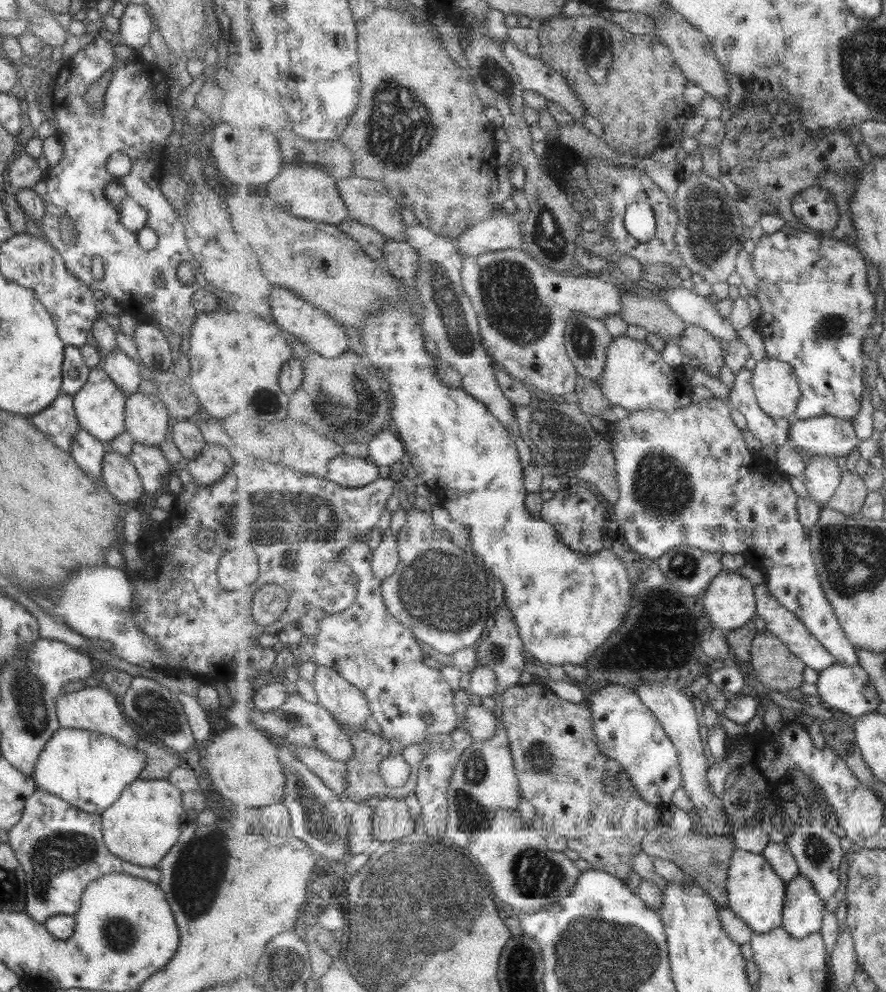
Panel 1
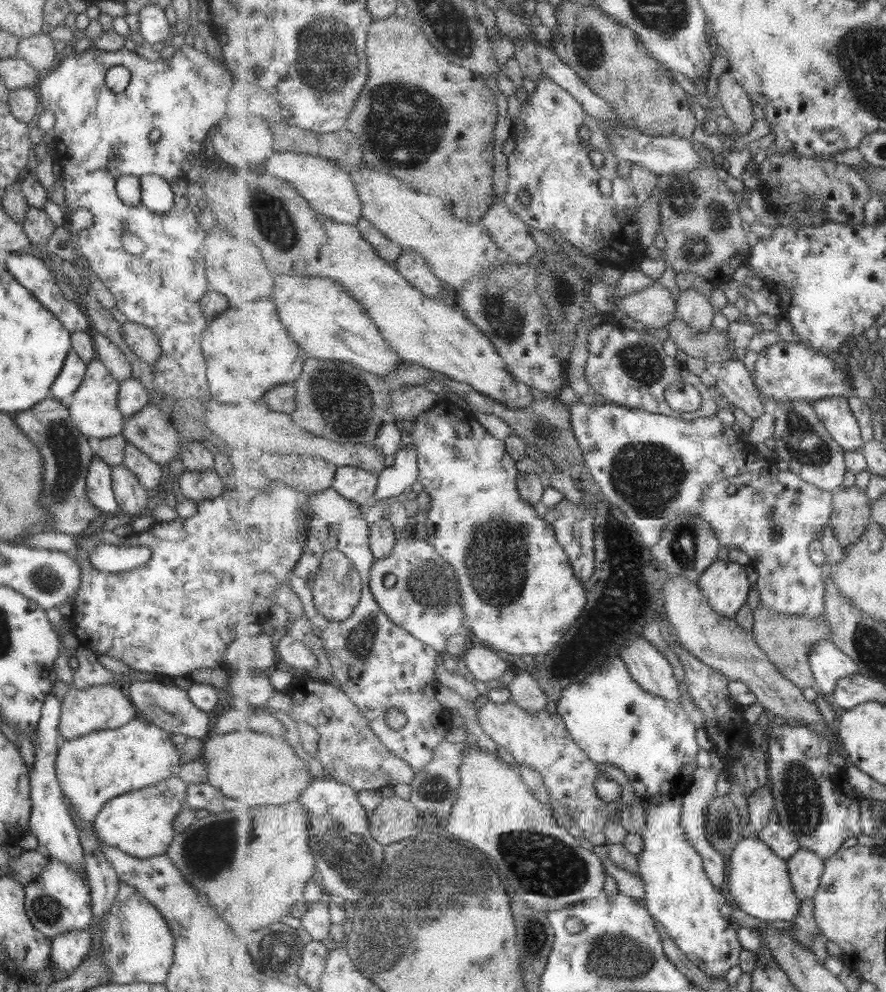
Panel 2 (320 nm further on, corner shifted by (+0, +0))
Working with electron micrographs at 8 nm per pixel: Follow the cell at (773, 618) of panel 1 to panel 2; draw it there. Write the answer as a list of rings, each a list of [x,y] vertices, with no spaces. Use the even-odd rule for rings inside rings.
[[[822,640],[809,655],[813,676],[819,689],[833,701],[835,687],[841,679],[859,673],[859,666],[831,640]]]

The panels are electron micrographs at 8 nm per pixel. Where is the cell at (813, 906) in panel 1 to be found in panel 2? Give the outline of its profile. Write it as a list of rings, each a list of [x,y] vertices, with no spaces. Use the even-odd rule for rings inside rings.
[[[800,848],[788,858],[788,867],[800,900],[815,897],[824,875],[826,860],[818,852],[813,852],[813,849]]]

